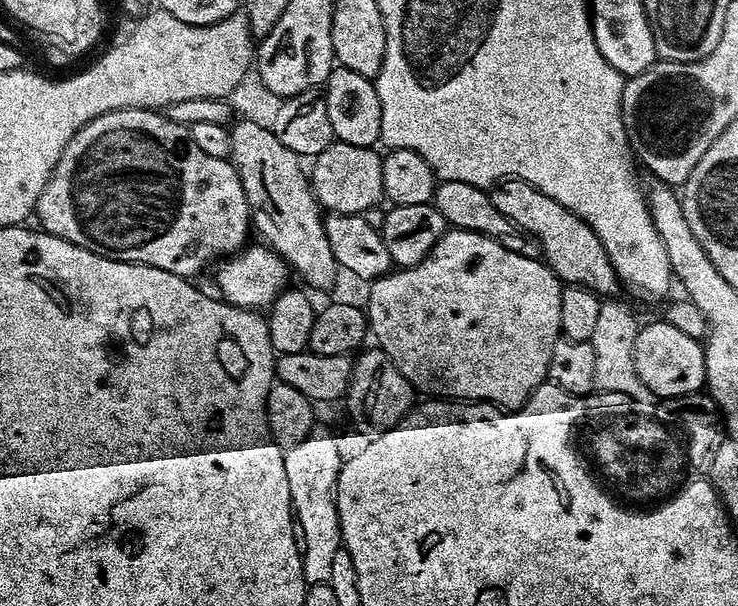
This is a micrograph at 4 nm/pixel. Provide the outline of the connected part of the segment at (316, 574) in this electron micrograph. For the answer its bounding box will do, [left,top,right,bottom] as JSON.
[283,426,342,585]

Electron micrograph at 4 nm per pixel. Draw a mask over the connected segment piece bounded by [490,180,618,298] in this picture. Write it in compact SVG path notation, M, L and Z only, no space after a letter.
M502 180L491 189L494 210L527 232L538 245L539 255L548 269L565 285L588 288L601 298L612 298L618 285L618 277L598 234L586 221L575 216L566 206L554 202L546 194L521 180Z

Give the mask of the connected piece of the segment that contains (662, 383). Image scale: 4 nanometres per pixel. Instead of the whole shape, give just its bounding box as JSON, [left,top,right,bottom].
[634,318,705,398]

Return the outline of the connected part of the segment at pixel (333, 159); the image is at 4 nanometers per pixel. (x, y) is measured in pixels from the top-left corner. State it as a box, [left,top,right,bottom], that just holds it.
[310,142,384,216]

